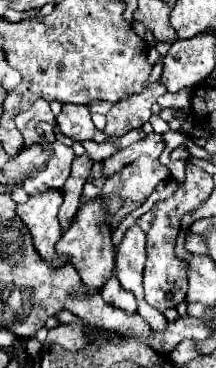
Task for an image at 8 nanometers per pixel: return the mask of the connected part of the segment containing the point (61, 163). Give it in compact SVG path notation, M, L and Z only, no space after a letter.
M54 142L54 156L48 160L46 164L46 170L26 178L22 182L24 190L28 196L32 194L40 194L40 192L46 192L50 188L54 190L62 190L64 186L64 180L68 178L68 172L70 172L70 164L74 160L74 152L72 148L60 144L60 142Z

